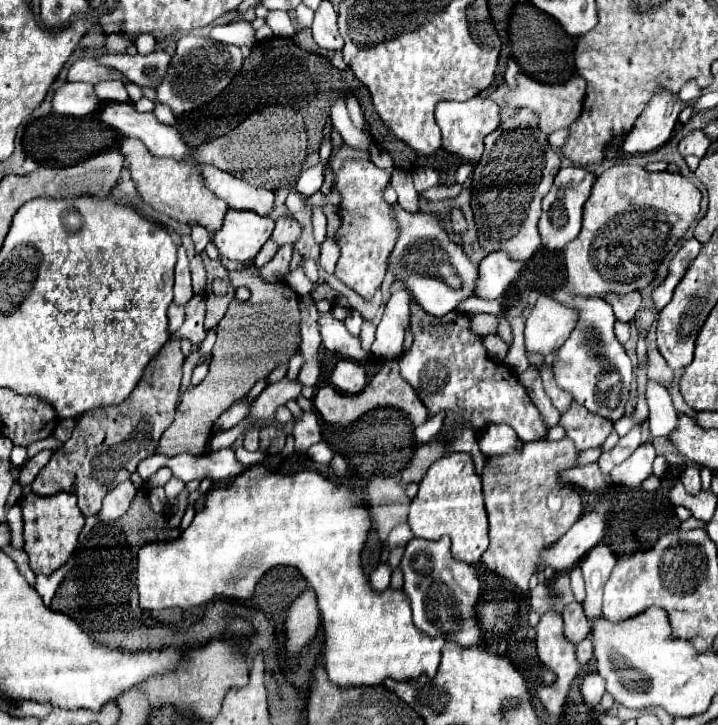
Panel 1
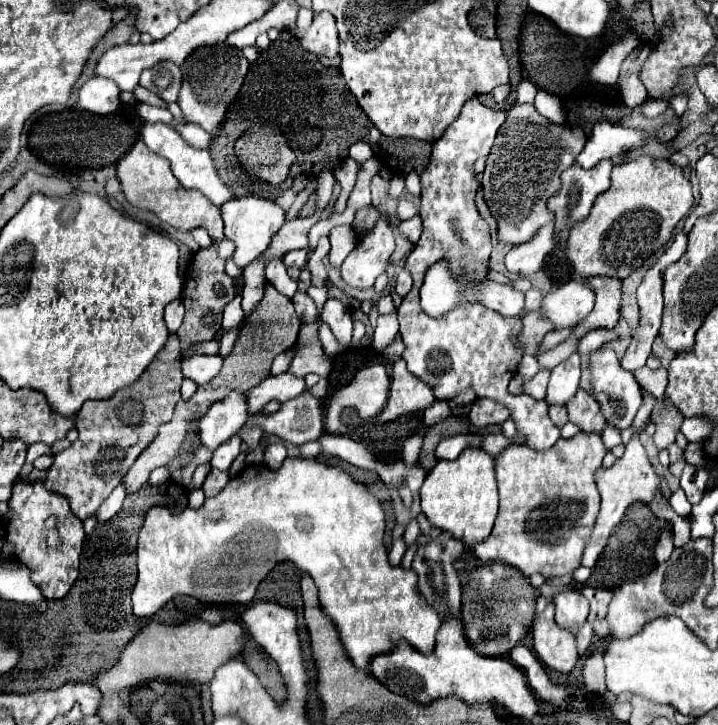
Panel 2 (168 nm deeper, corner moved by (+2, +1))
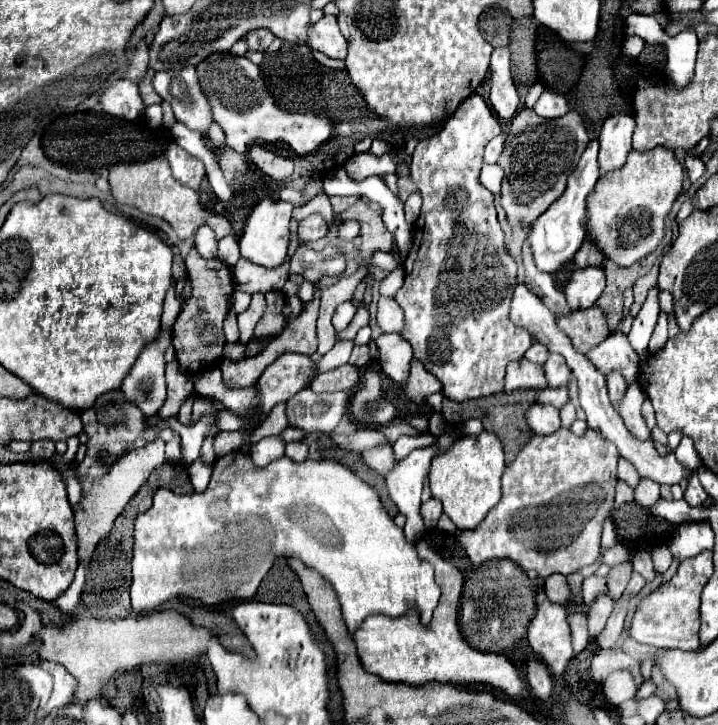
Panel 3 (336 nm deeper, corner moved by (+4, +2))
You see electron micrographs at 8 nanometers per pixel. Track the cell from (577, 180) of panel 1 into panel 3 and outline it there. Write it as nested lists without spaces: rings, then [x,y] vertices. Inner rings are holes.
[[[616,112],[612,114],[600,132],[600,174],[622,168],[628,152],[632,150],[632,132],[634,118],[630,114]]]

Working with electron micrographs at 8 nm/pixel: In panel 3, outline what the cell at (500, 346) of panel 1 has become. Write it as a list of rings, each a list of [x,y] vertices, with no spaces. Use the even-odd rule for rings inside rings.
[[[546,388],[538,394],[538,400],[542,404],[552,404],[556,408],[562,408],[570,398],[568,398],[568,390],[566,388]]]

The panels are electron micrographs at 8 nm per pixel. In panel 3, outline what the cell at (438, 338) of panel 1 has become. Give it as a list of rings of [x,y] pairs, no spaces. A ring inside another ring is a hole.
[[[468,96],[458,110],[444,122],[444,128],[430,140],[420,140],[410,162],[412,178],[422,194],[422,212],[414,222],[412,250],[404,262],[406,282],[396,292],[396,302],[404,310],[404,328],[400,336],[414,348],[414,358],[424,362],[444,386],[444,396],[464,402],[498,394],[504,390],[506,366],[524,356],[532,346],[532,336],[526,328],[510,320],[510,300],[516,282],[516,262],[504,246],[494,194],[480,182],[480,168],[486,144],[502,132],[498,118],[492,114],[482,96]]]

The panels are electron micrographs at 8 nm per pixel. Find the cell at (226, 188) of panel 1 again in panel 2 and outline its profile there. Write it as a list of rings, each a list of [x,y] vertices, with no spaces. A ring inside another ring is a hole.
[[[144,123],[140,139],[146,143],[146,147],[150,151],[154,151],[156,155],[160,155],[160,157],[164,157],[164,159],[170,161],[176,179],[186,189],[198,189],[198,191],[202,191],[218,207],[222,207],[226,201],[230,201],[234,197],[234,189],[220,179],[218,169],[214,167],[214,161],[212,161],[210,153],[206,149],[194,149],[194,147],[190,147],[186,141],[182,141],[182,137],[170,125],[164,125],[164,123]]]

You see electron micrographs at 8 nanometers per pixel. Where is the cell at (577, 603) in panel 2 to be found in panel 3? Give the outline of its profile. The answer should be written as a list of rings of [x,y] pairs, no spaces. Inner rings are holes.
[[[562,574],[548,576],[546,584],[544,584],[544,592],[546,592],[548,600],[558,602],[558,604],[566,604],[570,598],[570,586],[566,582],[566,576],[562,576]]]

